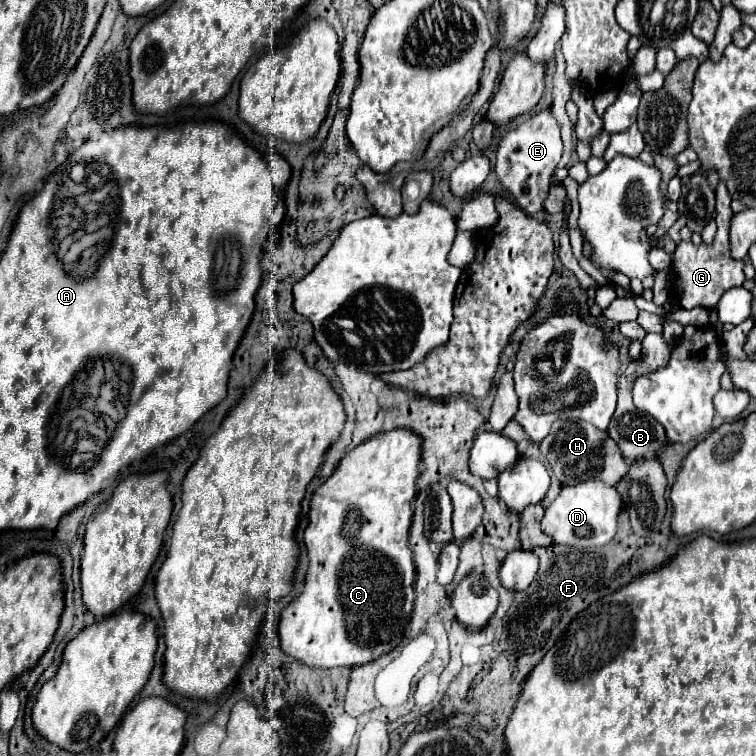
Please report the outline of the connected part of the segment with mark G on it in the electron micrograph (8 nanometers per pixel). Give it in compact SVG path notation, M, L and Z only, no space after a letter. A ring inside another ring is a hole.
M718 182L716 186L716 222L718 222L718 232L716 232L716 240L714 244L706 246L694 246L692 242L680 242L676 252L674 252L674 270L676 270L676 284L674 284L674 292L678 288L684 290L680 306L682 308L694 308L694 306L704 306L704 308L712 308L718 304L720 296L732 288L732 286L740 286L744 284L746 276L744 276L744 260L734 260L730 256L730 246L728 246L728 226L730 226L730 218L732 218L732 210L730 210L730 194L724 186L724 182Z

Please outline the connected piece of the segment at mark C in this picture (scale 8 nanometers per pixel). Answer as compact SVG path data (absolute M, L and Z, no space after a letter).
M390 430L390 432L380 432L372 436L368 442L362 442L354 450L350 450L338 464L338 468L332 472L332 476L316 488L312 500L310 500L310 514L308 514L308 528L304 532L304 542L308 548L310 556L310 566L306 574L306 588L304 592L284 608L282 620L280 620L280 638L282 638L282 650L296 660L304 662L310 668L334 668L334 666L358 666L372 662L380 658L382 654L394 650L404 636L404 630L408 626L412 606L414 606L414 560L412 560L412 550L408 546L408 536L410 536L410 524L412 524L412 500L416 496L416 478L420 476L418 464L420 464L420 452L422 452L422 440L410 432L410 430Z

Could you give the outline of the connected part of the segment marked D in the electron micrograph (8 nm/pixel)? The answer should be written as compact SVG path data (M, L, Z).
M588 480L574 486L564 486L556 500L546 508L542 518L542 530L554 538L556 544L568 544L574 548L590 550L594 546L608 544L616 534L616 518L622 510L622 500L616 488L600 482Z

